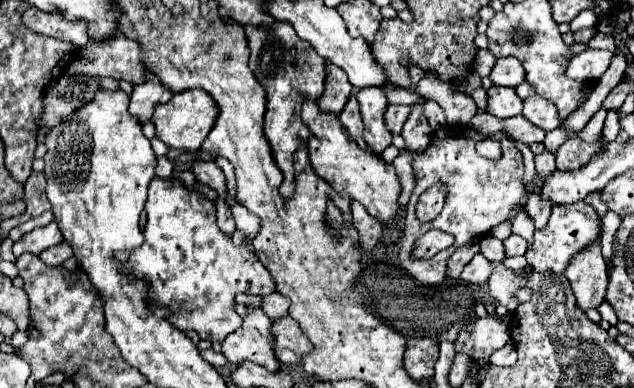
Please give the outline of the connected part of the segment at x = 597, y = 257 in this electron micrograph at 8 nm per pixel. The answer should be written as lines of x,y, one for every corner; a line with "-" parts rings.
596,246
596,250
584,250
584,254
578,254
564,274
574,290
576,306
580,310
586,312
590,308
598,308
604,302
608,272
600,246

